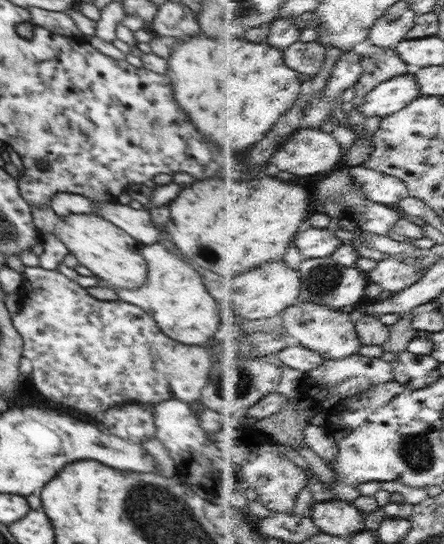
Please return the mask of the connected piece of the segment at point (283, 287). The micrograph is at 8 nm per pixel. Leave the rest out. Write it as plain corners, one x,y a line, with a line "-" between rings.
280,259
266,263
236,279
236,313
246,320
262,320
283,314
291,305
300,301
302,284
301,270
292,269
286,261

